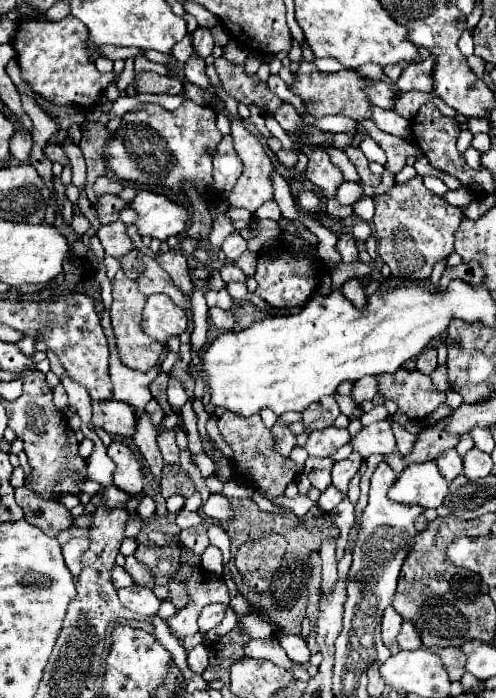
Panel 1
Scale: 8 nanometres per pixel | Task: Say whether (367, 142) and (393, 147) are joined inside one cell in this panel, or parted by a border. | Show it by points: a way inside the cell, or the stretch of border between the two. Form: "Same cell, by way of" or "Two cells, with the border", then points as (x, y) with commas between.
Two cells, with the border (367, 134), (386, 153), (387, 162), (384, 165)

